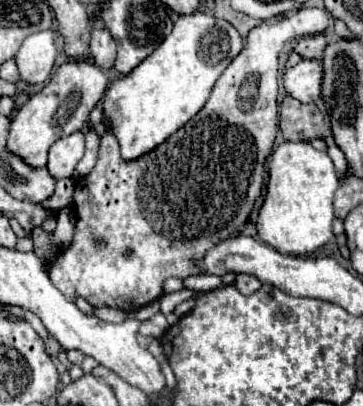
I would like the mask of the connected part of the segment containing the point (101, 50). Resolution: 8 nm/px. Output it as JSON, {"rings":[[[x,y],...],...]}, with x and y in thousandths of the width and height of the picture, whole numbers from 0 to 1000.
{"rings":[[[256,47],[256,76],[251,76],[251,135],[262,145],[262,160],[284,170],[306,170],[322,145],[322,121],[311,91],[289,76],[284,57],[273,47]]]}

